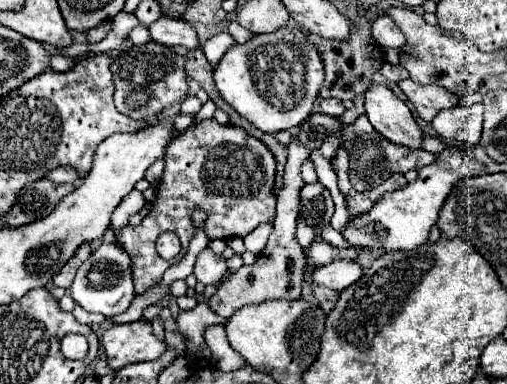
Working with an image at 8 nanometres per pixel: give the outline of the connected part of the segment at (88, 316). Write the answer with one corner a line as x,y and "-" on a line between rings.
75,307
75,309
73,309
73,315
75,315
75,319
77,319
79,323
83,323
83,325
103,323
103,315
99,315
99,313
87,313
87,311
83,311
81,307

